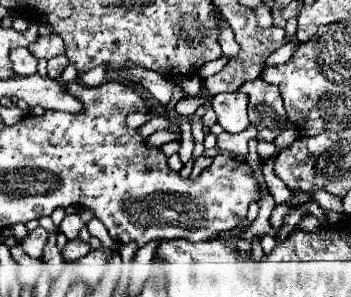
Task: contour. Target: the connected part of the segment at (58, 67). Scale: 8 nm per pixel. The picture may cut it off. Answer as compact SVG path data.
M55 56L55 58L51 58L49 64L47 64L47 76L49 78L59 78L67 64L69 64L67 56Z

